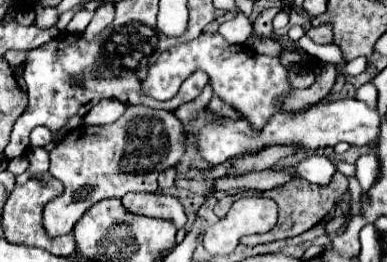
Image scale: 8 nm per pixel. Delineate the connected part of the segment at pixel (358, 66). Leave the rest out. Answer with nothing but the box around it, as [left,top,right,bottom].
[338,57,367,76]

